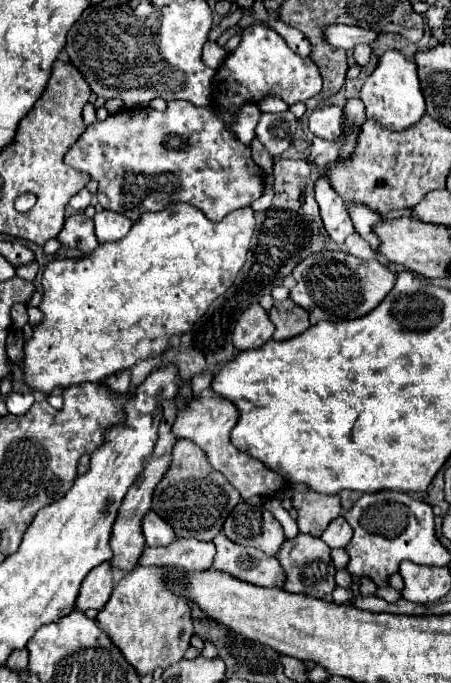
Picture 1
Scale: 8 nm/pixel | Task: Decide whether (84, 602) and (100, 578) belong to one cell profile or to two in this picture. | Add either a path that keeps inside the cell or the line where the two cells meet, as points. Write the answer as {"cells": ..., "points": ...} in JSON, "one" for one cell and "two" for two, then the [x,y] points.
{"cells":"one","points":[[90,590]]}

